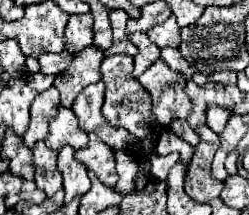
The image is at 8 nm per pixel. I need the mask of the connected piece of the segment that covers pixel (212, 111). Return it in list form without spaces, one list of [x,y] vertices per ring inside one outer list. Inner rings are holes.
[[[210,105],[210,107],[206,109],[206,125],[208,125],[214,133],[220,133],[220,131],[224,129],[228,117],[230,117],[230,109],[226,109],[226,107]]]

